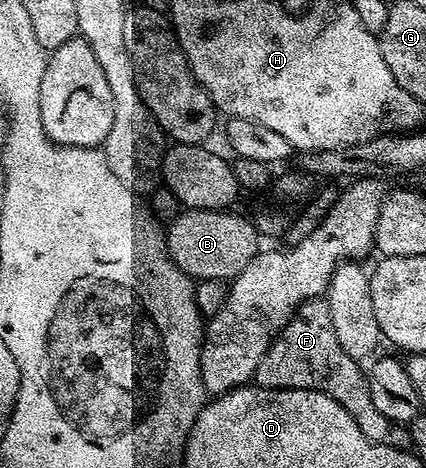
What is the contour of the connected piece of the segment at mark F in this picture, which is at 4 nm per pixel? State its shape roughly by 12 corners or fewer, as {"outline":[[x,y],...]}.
{"outline":[[332,306],[294,314],[254,365],[273,386],[330,394],[367,436],[388,415],[342,354]]}

